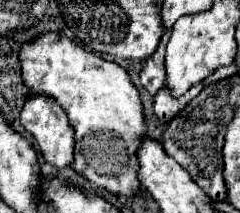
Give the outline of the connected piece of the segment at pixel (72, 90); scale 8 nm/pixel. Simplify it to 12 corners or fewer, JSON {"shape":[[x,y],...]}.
{"shape":[[43,32],[19,50],[31,92],[61,104],[73,168],[135,196],[147,130],[115,62]]}

